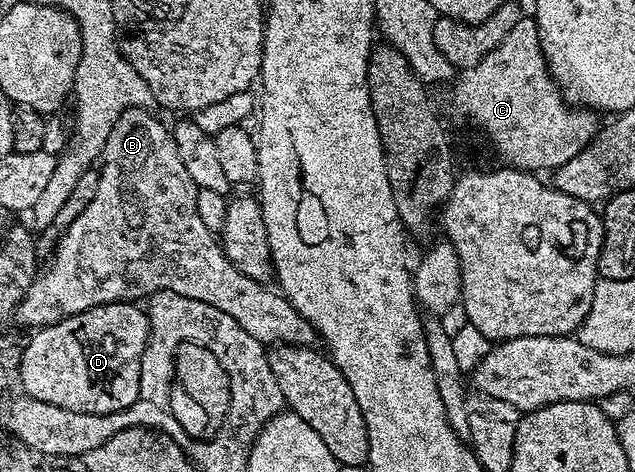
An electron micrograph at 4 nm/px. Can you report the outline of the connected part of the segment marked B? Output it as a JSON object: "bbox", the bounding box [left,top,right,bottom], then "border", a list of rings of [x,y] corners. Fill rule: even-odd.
{"bbox":[18,107,318,344],"border":[[[128,107],[113,121],[104,153],[98,160],[98,189],[86,209],[74,217],[67,231],[60,236],[60,242],[50,255],[52,264],[33,279],[28,295],[20,302],[18,323],[31,329],[49,327],[65,315],[77,315],[103,303],[127,300],[131,291],[171,290],[191,299],[206,301],[206,305],[214,305],[222,309],[222,313],[230,313],[230,317],[234,317],[250,337],[262,344],[315,344],[318,339],[315,329],[294,309],[294,305],[290,305],[288,298],[237,269],[228,259],[221,240],[206,229],[202,217],[198,217],[198,188],[190,173],[186,173],[182,157],[178,157],[178,145],[174,145],[171,130],[150,112],[143,107]]]}

